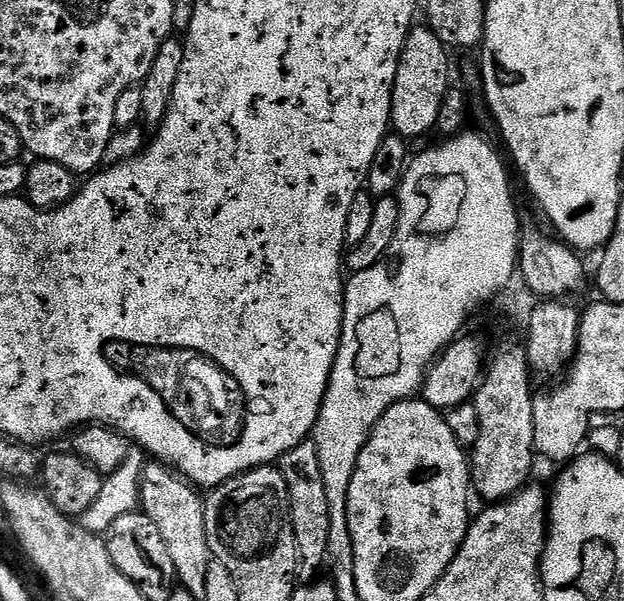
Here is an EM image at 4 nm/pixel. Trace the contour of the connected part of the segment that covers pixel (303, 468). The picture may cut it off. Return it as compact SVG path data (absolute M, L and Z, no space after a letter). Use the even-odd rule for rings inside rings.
M307 438L298 446L292 446L278 461L276 467L281 472L284 482L290 491L290 517L294 523L296 546L298 547L298 570L303 577L314 578L318 571L323 571L326 564L328 550L328 530L330 529L330 515L328 514L328 494L324 491L324 474L320 474L320 458L313 439Z

